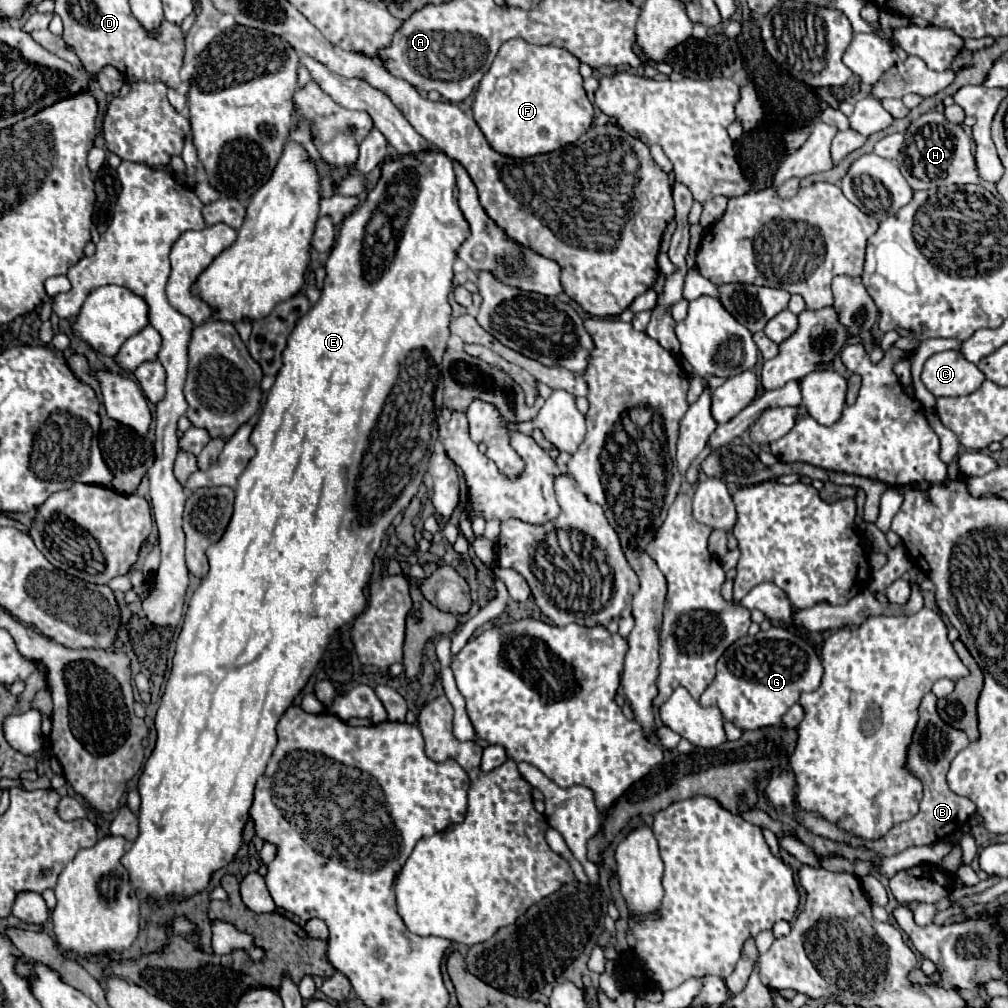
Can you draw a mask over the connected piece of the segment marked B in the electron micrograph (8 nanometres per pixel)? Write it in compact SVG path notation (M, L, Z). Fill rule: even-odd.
M930 692L924 696L922 704L920 704L920 720L916 724L916 730L914 730L914 736L912 736L912 742L908 746L908 754L906 754L906 768L912 776L916 776L922 786L924 786L924 798L920 800L920 810L914 818L902 822L902 824L896 824L890 828L890 832L878 840L864 840L864 838L858 838L858 836L852 836L848 834L846 830L842 830L840 826L824 820L820 814L814 814L814 812L804 812L798 802L796 802L796 778L792 772L788 770L780 770L776 772L774 776L770 776L768 784L766 784L766 796L768 796L768 802L772 806L794 806L794 816L796 820L812 834L818 834L822 838L828 838L832 842L844 842L852 848L866 848L866 850L872 850L884 858L890 858L894 854L900 854L902 850L910 848L910 846L928 846L928 844L934 844L954 832L958 832L966 820L976 812L976 806L972 800L968 798L962 798L958 794L954 794L948 784L946 784L946 772L952 764L952 760L956 758L956 754L968 746L968 736L962 732L962 730L956 730L952 726L948 726L936 712L936 696Z

